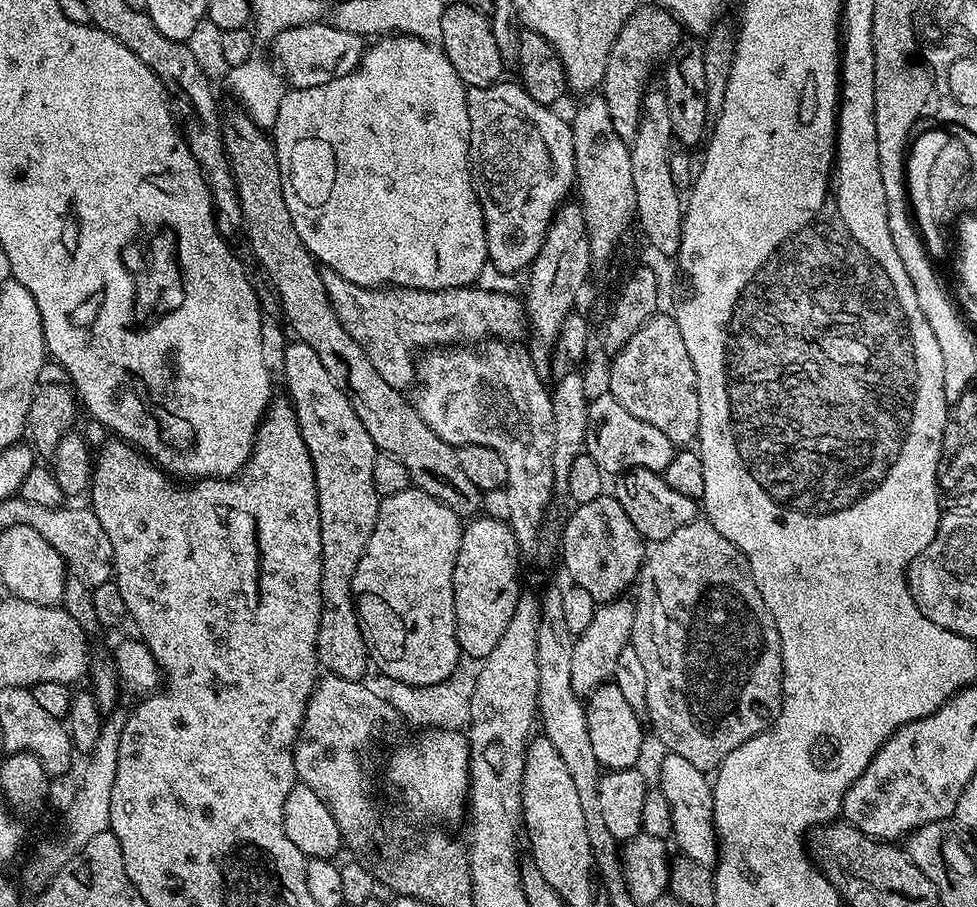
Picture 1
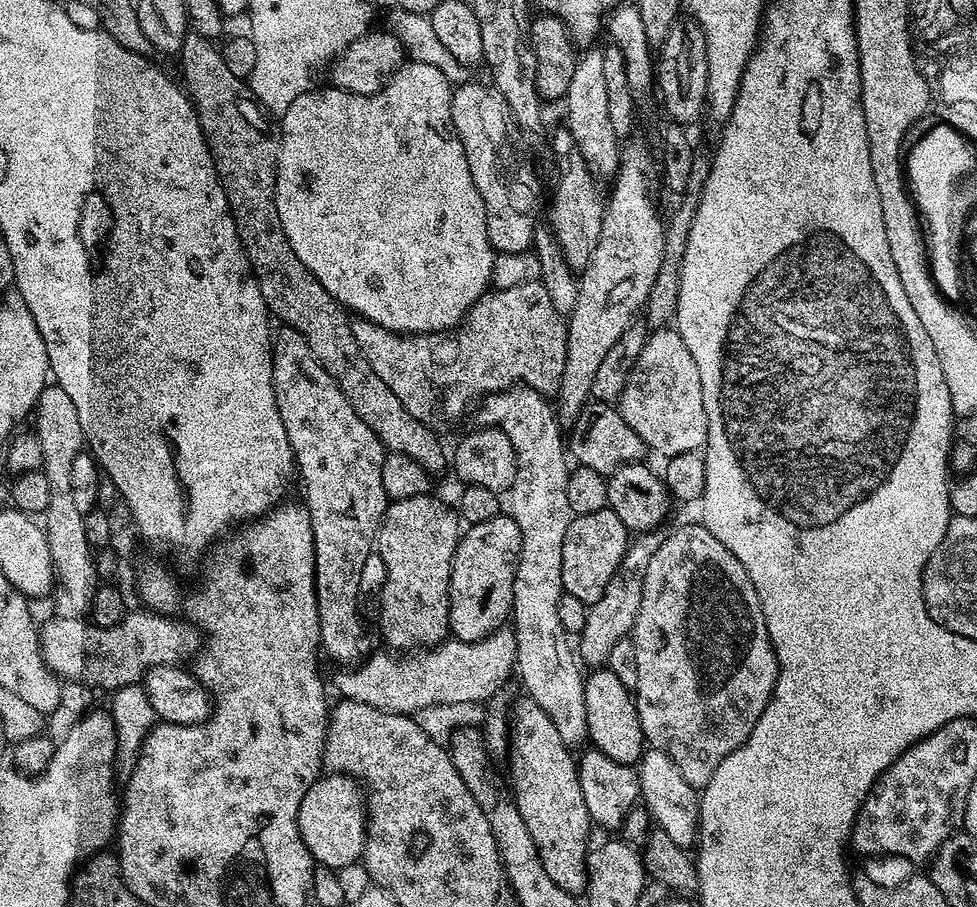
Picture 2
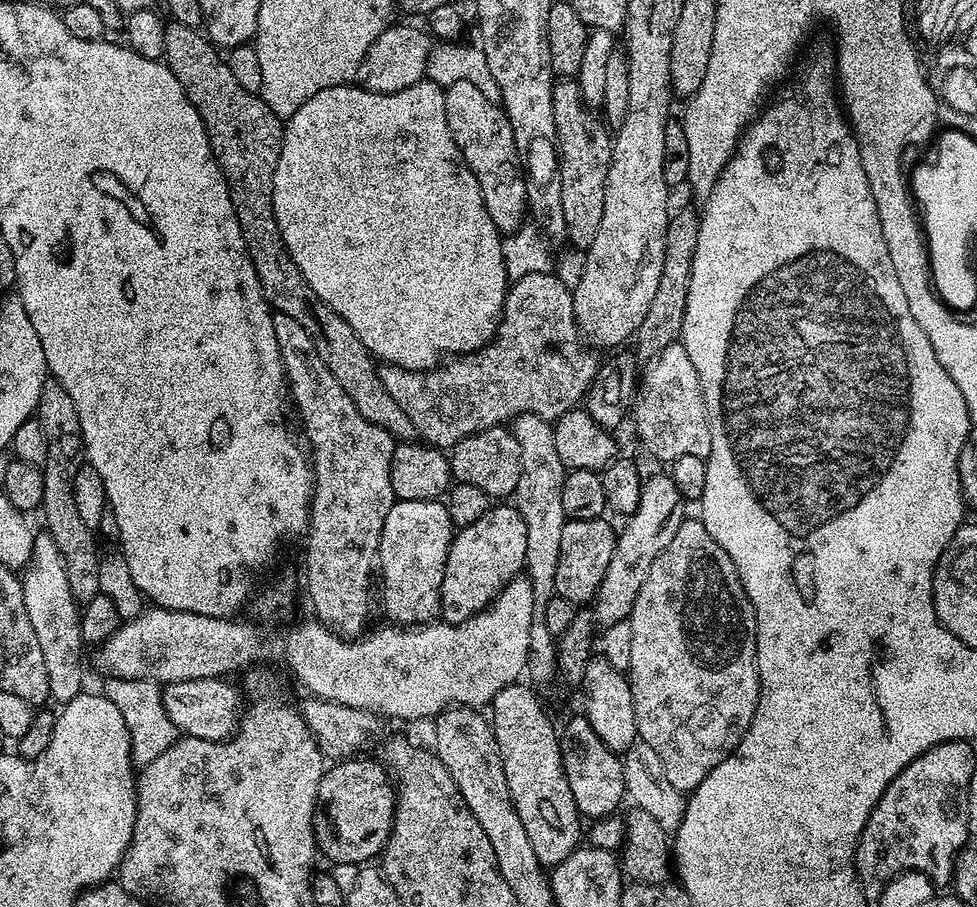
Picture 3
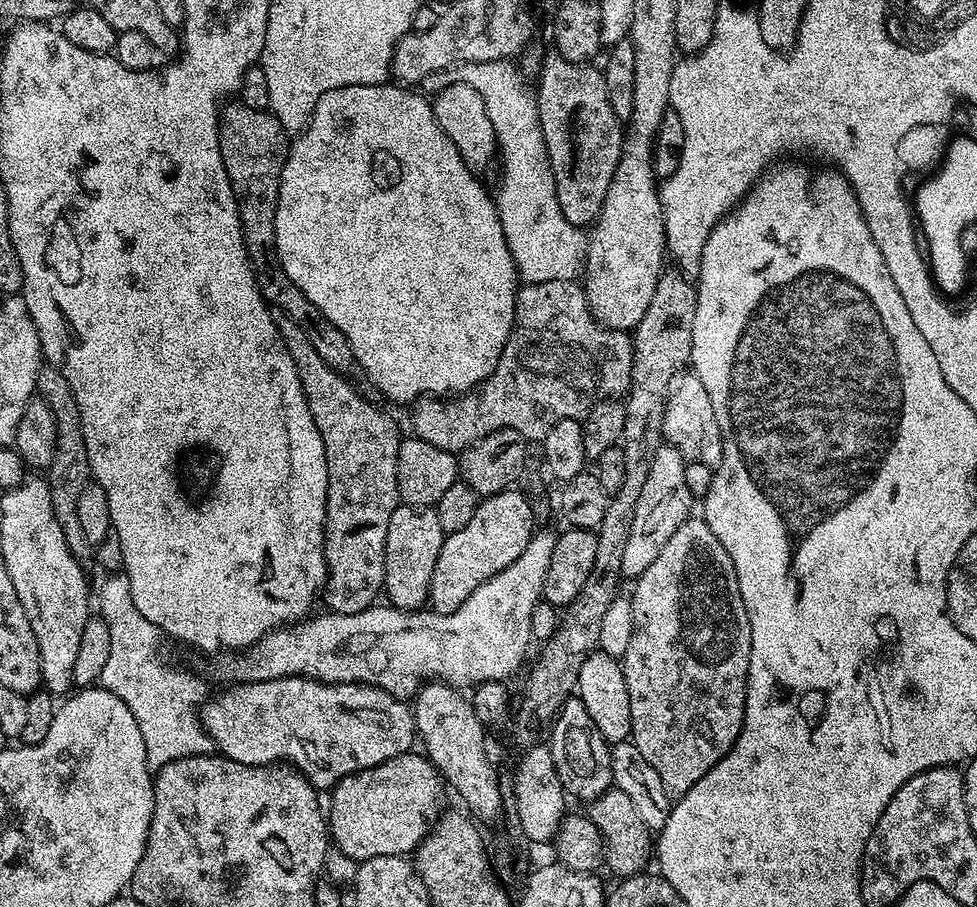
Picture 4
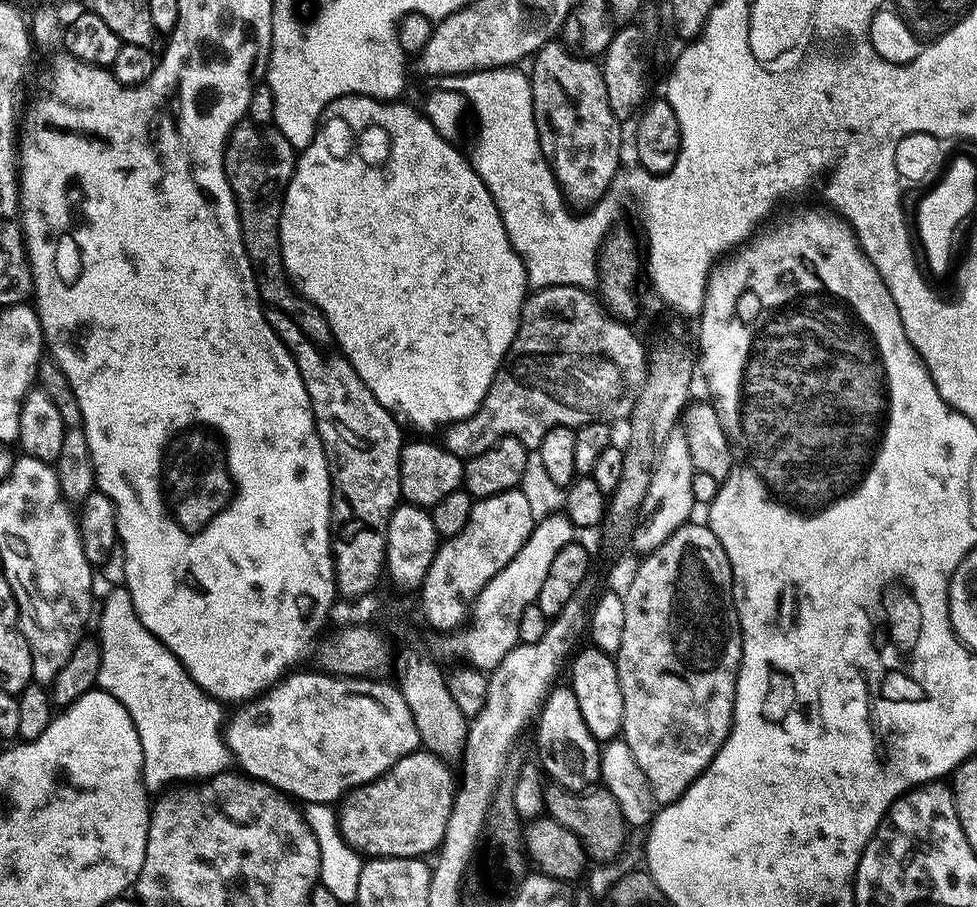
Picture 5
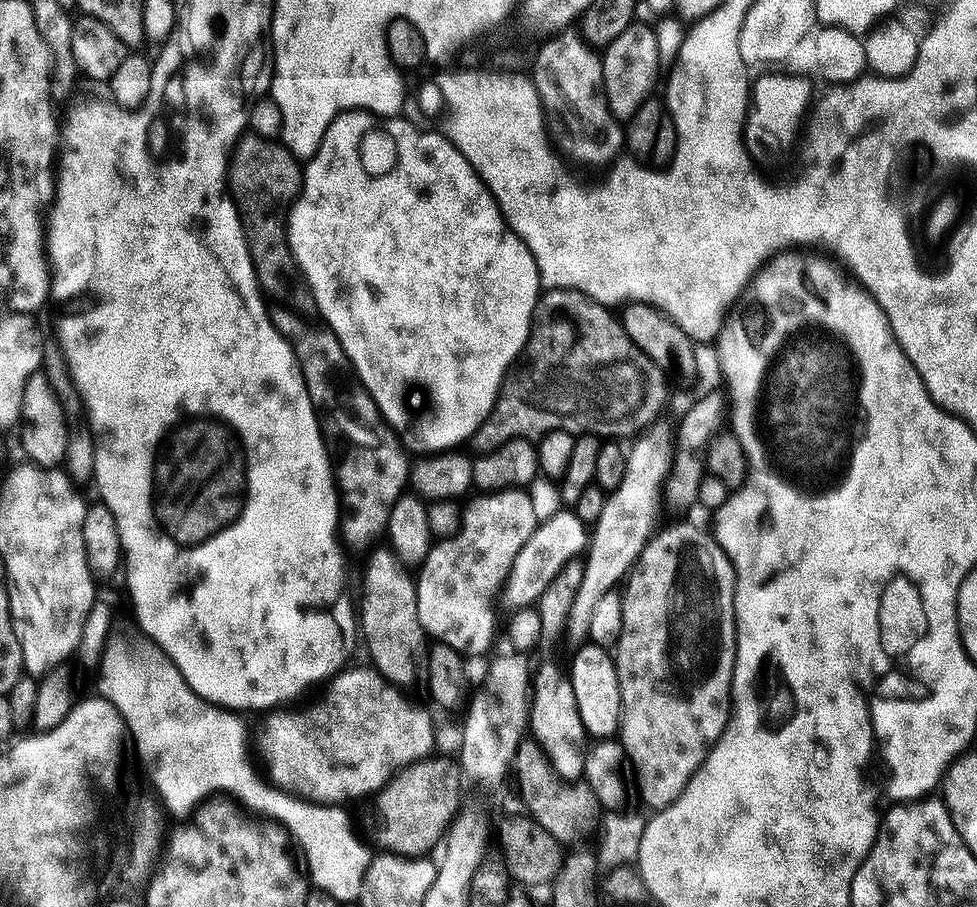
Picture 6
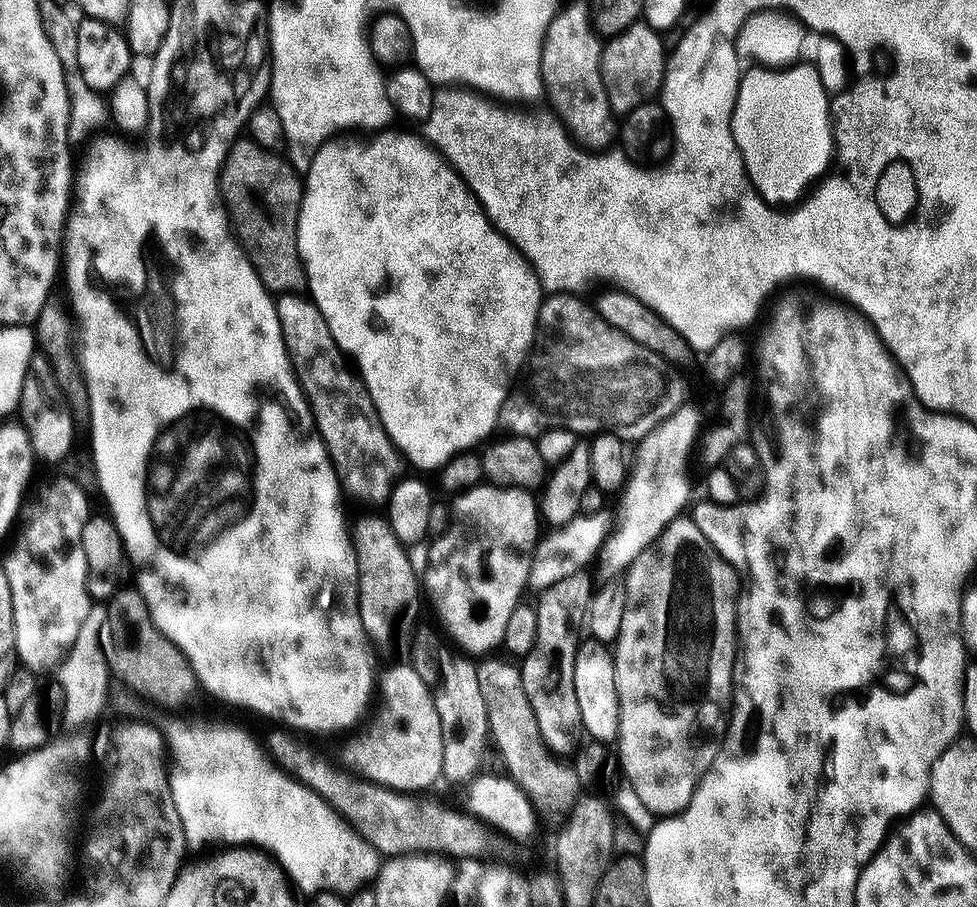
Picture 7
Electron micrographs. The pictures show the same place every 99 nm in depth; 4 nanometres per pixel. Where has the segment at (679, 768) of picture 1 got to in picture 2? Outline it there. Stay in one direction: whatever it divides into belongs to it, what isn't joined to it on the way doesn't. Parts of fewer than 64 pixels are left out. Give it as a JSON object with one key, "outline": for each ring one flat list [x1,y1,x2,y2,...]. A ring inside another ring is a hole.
{"outline":[[647,749,638,762,636,770,640,786,640,800,653,823,659,827,675,845,689,849,698,834,699,793,692,788,678,770,675,762,664,751]]}

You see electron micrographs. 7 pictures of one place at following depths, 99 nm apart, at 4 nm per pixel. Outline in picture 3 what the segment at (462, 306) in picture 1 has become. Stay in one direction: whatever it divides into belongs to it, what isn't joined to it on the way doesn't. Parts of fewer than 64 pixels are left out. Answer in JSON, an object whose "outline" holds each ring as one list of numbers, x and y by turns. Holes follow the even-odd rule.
{"outline":[[539,272,538,274,526,274,522,279,515,281,509,287,508,297,504,300,504,308,500,312,500,322,498,331,492,337,490,343,484,345,478,352,461,355,459,358,452,358,443,366,437,367,435,370,415,372,414,370,406,370,398,368,395,364,384,364,379,369,380,381,386,390,386,394,390,394,390,398,394,398,394,402,398,402,398,406,402,406,402,410,406,410,406,418,410,418,410,422,414,422,417,437,425,444,431,444,433,448,441,450,450,450,458,442,462,442,462,438,466,438,475,432,481,432,487,428,507,425,509,422,521,416,523,412,529,412,535,416,541,416,543,420,555,422,561,416,566,415,577,407,587,397,588,387,594,382,596,377,596,369,598,367,597,353,582,339,580,328,576,325,576,315,574,314,574,306,572,305,572,293,569,285,564,285,562,281,552,272]]}

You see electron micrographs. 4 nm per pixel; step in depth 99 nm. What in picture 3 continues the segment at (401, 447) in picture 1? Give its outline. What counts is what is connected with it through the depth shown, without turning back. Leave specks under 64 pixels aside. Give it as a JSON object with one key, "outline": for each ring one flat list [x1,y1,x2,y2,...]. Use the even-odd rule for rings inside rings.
{"outline":[[175,22,169,23,164,29,163,59,174,78,178,78,186,98,190,98,194,110,198,110,202,118,210,150,228,183,230,202,236,211,244,245,268,304,273,310,294,318,294,322,298,322,298,326,310,334,318,350,318,358,326,362,326,370,338,378,338,386,350,394,350,402,358,406,358,414,362,414,366,422,374,422,374,426,380,426,397,441,415,441,417,434,414,422,410,422,410,418,406,418,406,410,402,410,402,406,398,406,398,402,386,394,374,357,361,342,360,334,352,329,346,318,334,314,334,310,330,310,330,306,326,306,326,302,322,302,322,298,310,290,306,278,302,278,298,266,282,242,272,205,274,170,284,145,281,117,276,116,270,106,266,106,263,95,245,90,234,79,221,49,203,31]]}

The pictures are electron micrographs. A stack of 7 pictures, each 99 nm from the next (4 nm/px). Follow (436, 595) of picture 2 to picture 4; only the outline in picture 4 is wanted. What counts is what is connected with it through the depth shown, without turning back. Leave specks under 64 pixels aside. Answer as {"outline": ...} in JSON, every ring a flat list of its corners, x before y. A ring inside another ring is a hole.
{"outline":[[398,506,390,514,390,530,386,530,384,547,383,595,394,608,420,610,428,604,430,578,434,578,434,565,438,562,438,550,446,533,438,526,438,514,432,508]]}

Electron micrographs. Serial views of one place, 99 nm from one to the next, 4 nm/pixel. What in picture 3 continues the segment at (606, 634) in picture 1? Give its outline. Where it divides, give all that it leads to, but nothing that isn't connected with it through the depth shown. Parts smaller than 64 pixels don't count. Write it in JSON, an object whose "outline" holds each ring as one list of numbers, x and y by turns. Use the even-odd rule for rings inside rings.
{"outline":[[671,475,652,476,649,480,647,477,643,481,638,510,627,519,625,524,628,525,619,529,614,558,610,558,606,578,602,578,602,586,598,586,596,591,594,611,597,625,607,629,631,616,634,598,638,598,638,590,642,590,642,582,646,582,646,574,650,574,654,558,670,546,674,534,678,534,678,526,682,526,686,519,684,507,684,496,678,494,678,486,674,486]]}

